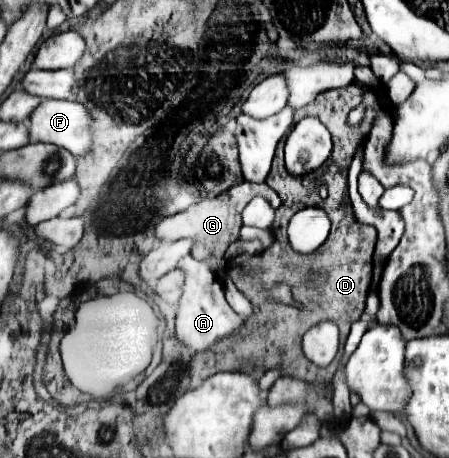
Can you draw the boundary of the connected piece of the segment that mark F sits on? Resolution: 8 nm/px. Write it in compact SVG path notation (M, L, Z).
M45 99L31 115L31 137L85 157L89 155L89 123L89 113L81 103Z

